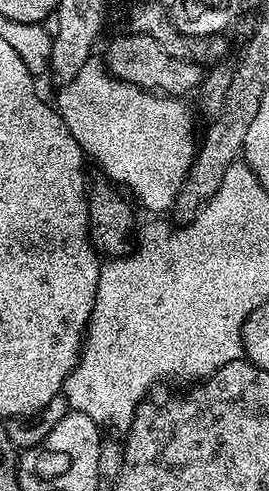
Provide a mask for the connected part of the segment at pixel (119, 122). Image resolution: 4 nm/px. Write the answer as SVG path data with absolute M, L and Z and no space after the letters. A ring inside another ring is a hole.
M91 59L80 68L80 73L58 90L56 108L63 123L70 128L76 143L90 156L98 160L105 176L119 186L127 185L134 197L146 209L154 213L173 210L178 190L189 173L196 152L194 121L186 101L177 96L163 96L148 89L137 89L126 81L110 74L101 60Z

